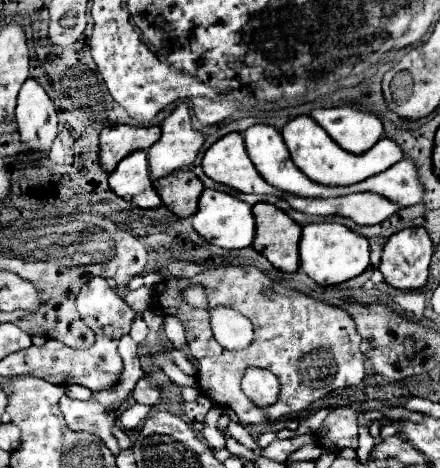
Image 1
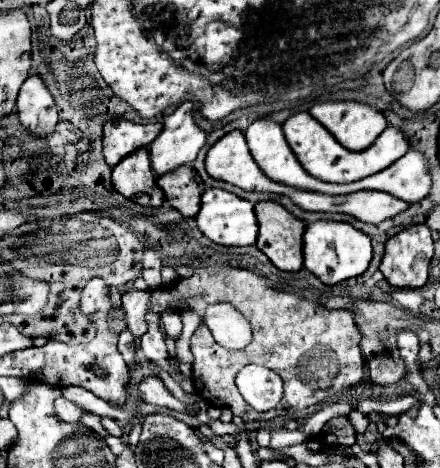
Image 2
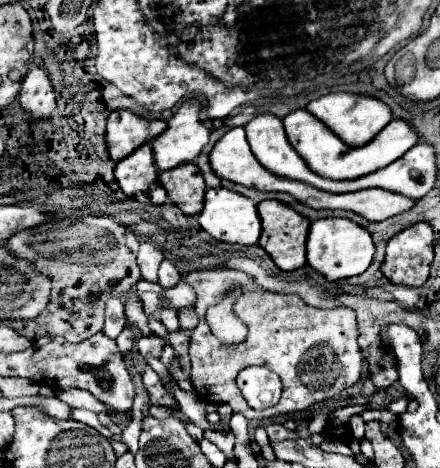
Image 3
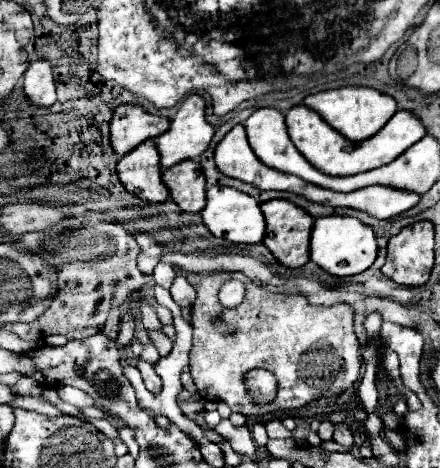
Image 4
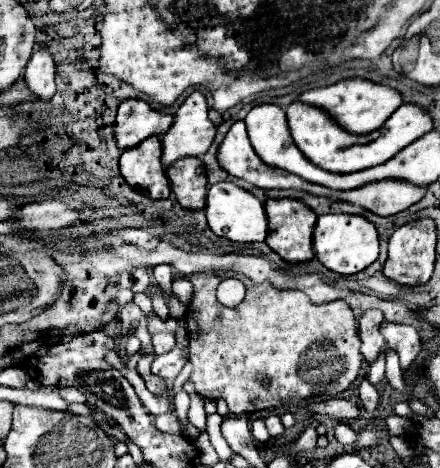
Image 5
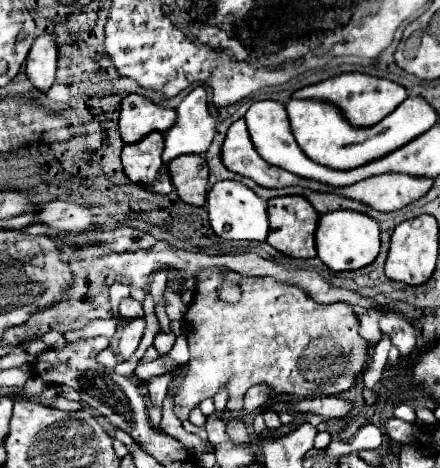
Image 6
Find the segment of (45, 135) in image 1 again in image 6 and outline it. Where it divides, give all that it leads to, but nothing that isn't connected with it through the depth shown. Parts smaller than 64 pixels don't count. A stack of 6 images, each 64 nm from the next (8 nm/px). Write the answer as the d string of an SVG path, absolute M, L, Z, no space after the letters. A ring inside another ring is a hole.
M46 32L34 40L26 58L26 74L38 90L46 92L54 84L56 62L58 62L56 34Z

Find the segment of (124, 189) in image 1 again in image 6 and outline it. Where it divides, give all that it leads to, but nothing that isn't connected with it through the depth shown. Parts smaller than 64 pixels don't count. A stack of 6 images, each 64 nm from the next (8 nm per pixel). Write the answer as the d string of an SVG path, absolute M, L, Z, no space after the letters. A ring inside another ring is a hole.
M160 132L144 136L138 144L126 144L122 150L122 166L132 182L148 186L158 194L172 192L168 166L162 162L164 138Z

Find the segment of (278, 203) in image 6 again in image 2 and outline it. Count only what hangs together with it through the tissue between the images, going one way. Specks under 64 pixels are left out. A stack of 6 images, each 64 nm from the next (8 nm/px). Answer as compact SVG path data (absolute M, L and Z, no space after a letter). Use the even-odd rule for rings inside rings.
M258 202L254 206L256 218L258 218L258 242L256 246L270 258L270 262L286 272L298 272L304 264L304 254L302 254L302 236L306 232L306 222L302 222L300 218L292 216L282 204L278 202Z

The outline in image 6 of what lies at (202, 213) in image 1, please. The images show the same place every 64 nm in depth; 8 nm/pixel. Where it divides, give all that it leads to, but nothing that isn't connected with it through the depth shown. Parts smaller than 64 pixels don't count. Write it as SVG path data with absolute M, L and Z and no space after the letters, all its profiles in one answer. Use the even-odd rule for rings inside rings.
M222 180L216 182L208 192L208 218L212 230L220 238L228 240L258 240L264 242L270 228L268 228L268 212L266 212L266 200L262 200L256 192L252 192L246 184L238 180Z

